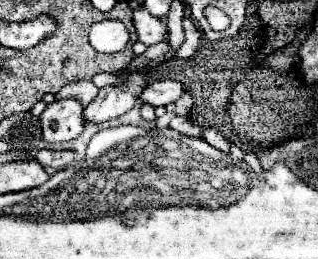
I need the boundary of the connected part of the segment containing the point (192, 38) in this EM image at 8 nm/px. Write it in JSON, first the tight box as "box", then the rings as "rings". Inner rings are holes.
{"box":[176,18,201,59],"rings":[[[185,18],[185,20],[183,20],[183,26],[185,26],[185,42],[183,42],[183,46],[179,48],[176,56],[187,59],[197,50],[197,46],[199,46],[199,36],[201,36],[201,34],[197,32],[195,24],[191,22],[191,18]]]}

